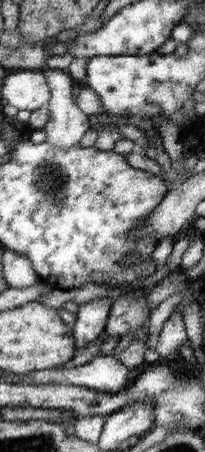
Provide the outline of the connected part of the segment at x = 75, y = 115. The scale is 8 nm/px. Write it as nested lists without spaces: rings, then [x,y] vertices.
[[[44,68],[43,73],[45,75],[45,81],[51,89],[51,98],[47,102],[46,107],[48,108],[50,119],[43,129],[47,135],[46,143],[59,147],[60,149],[68,149],[69,147],[77,147],[85,133],[92,129],[89,117],[79,109],[79,106],[73,99],[73,87],[78,84],[68,74],[67,70],[60,70],[54,68]]]

